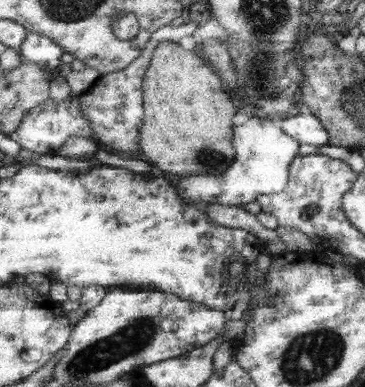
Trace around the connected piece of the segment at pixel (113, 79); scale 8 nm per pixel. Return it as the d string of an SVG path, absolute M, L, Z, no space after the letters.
M186 23L179 26L167 25L161 27L153 33L151 41L145 46L141 56L133 61L125 70L110 72L99 77L92 88L79 95L81 99L81 111L88 118L89 123L95 130L100 142L109 145L111 152L119 154L123 158L129 158L133 152L137 152L140 146L140 132L145 124L145 107L144 107L144 80L155 49L165 42L181 42L185 38L193 38L191 34L195 26L192 23Z

